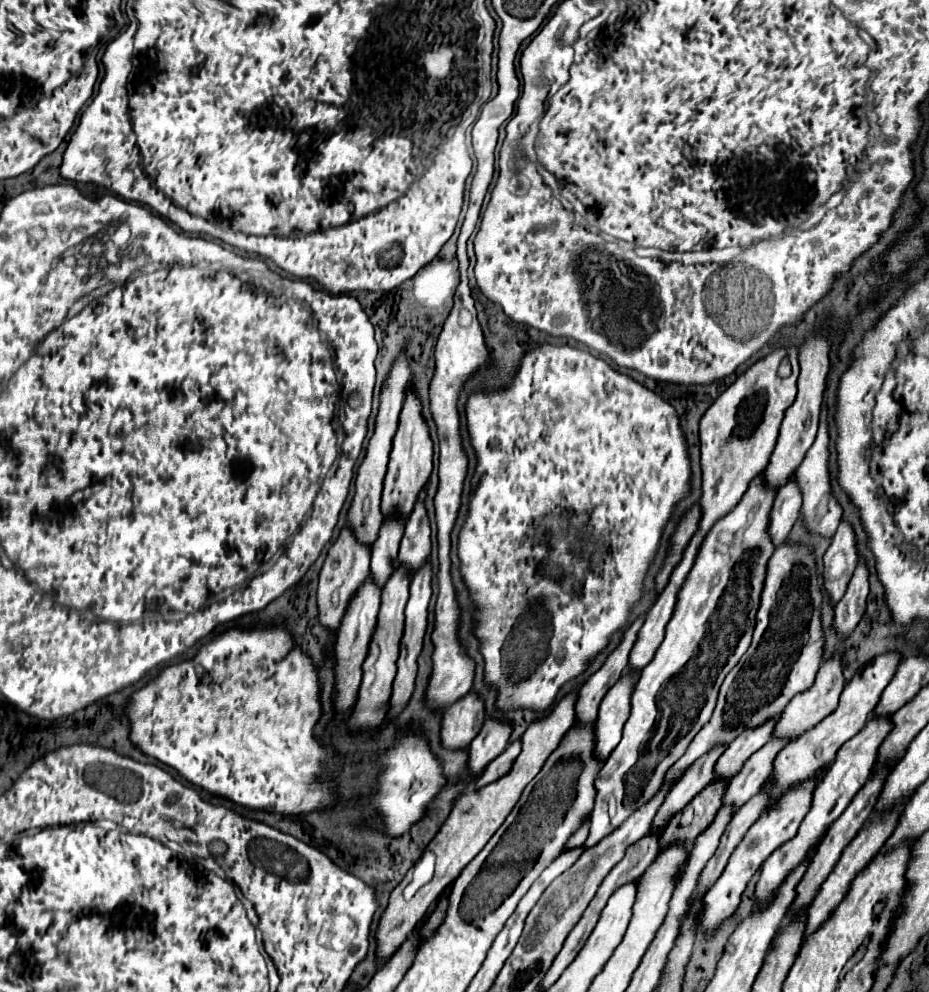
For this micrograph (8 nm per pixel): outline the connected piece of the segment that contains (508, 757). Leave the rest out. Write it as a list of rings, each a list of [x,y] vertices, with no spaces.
[[[517,738],[517,740],[513,740],[513,742],[509,744],[509,748],[505,748],[495,760],[491,760],[491,764],[487,764],[487,768],[483,770],[483,774],[481,774],[479,780],[477,780],[475,788],[483,788],[485,784],[495,782],[499,776],[507,774],[507,772],[511,770],[511,764],[513,764],[515,758],[519,756],[519,752],[521,752],[521,740]]]

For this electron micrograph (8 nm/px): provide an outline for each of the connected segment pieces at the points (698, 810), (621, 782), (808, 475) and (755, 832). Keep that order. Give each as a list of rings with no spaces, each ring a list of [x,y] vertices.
[[[729,780],[709,782],[707,788],[703,788],[703,792],[699,792],[699,796],[695,796],[695,800],[691,800],[691,804],[687,804],[687,808],[667,824],[661,834],[661,850],[673,840],[695,840],[723,804],[721,800],[727,784]]]
[[[759,472],[759,476],[755,476],[751,482],[751,488],[747,488],[747,496],[743,496],[743,500],[739,500],[739,504],[723,520],[717,520],[711,532],[707,532],[707,540],[703,540],[703,548],[699,548],[699,556],[687,574],[687,584],[679,588],[675,616],[671,616],[671,624],[667,624],[663,644],[659,646],[659,652],[655,652],[651,664],[643,668],[635,686],[631,698],[631,716],[623,728],[623,738],[595,780],[597,798],[585,848],[595,846],[601,838],[611,834],[627,816],[631,816],[659,790],[665,772],[683,756],[693,736],[711,718],[721,682],[747,652],[755,628],[763,576],[767,576],[767,560],[775,552],[775,544],[771,544],[771,536],[767,536],[767,516],[771,516],[771,504],[775,504],[775,496],[777,492],[767,492],[767,488],[763,488],[763,472]]]
[[[821,406],[821,424],[819,424],[819,432],[817,438],[813,442],[813,446],[809,448],[805,460],[799,464],[797,468],[797,482],[801,486],[803,492],[803,508],[801,514],[807,518],[807,524],[813,532],[821,534],[821,536],[833,536],[841,516],[843,516],[843,508],[837,502],[835,494],[831,492],[831,472],[829,472],[829,424],[827,424],[827,406]]]
[[[803,784],[803,788],[795,788],[795,792],[787,792],[787,796],[783,796],[783,800],[779,800],[779,804],[775,804],[775,808],[771,808],[771,812],[763,812],[761,818],[747,830],[743,840],[733,850],[723,874],[703,896],[705,908],[699,916],[701,918],[699,928],[711,932],[719,926],[719,922],[723,918],[727,918],[735,912],[735,908],[741,902],[741,892],[745,890],[751,876],[761,868],[761,864],[771,856],[773,850],[777,850],[781,844],[785,844],[787,840],[791,840],[797,834],[797,828],[803,822],[803,816],[807,816],[807,808],[811,808],[811,796],[813,796],[815,788],[817,788],[817,784]]]

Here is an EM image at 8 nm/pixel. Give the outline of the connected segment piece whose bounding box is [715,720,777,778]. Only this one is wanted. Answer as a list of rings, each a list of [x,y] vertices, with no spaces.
[[[771,720],[771,724],[761,724],[759,728],[747,728],[747,732],[741,732],[729,744],[727,752],[719,758],[719,762],[715,766],[715,776],[733,778],[741,770],[745,760],[773,738],[775,724],[777,724],[777,720]]]

